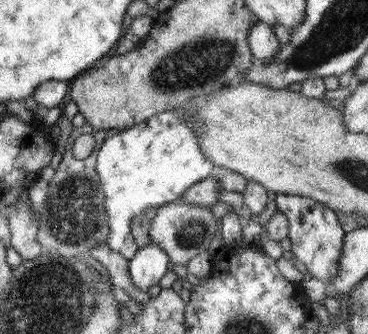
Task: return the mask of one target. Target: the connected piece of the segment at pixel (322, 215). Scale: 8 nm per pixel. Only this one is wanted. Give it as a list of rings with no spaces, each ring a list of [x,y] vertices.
[[[277,194],[276,207],[288,220],[288,238],[292,243],[291,251],[298,261],[306,265],[308,276],[330,283],[339,270],[339,255],[341,254],[345,231],[338,221],[337,212],[314,201],[311,197],[292,194]]]

